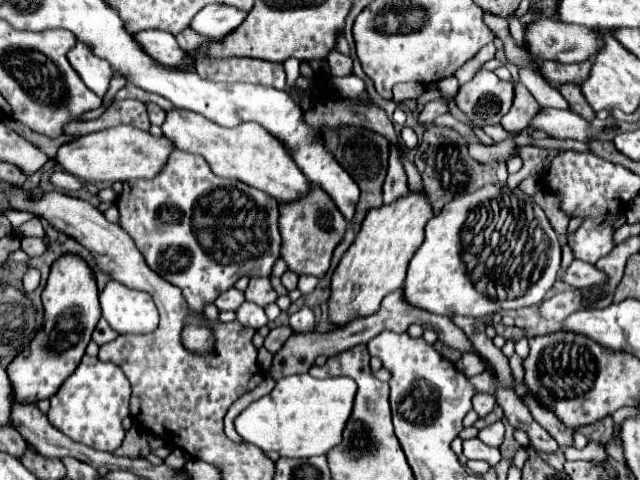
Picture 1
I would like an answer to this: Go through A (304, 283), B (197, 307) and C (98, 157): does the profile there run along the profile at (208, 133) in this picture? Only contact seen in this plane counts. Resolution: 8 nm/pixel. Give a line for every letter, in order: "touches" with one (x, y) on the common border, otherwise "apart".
A: apart
B: touches (227, 177)
C: touches (171, 140)

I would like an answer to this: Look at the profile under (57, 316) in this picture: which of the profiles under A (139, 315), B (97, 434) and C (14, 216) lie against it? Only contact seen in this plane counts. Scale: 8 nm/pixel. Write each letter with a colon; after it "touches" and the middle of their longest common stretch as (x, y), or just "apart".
A: touches (100, 304)
B: touches (67, 377)
C: apart

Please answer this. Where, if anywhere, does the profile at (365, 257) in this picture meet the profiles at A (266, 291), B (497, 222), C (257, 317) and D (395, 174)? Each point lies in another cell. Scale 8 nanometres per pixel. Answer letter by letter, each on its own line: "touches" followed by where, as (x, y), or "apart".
A: apart
B: touches (416, 250)
C: apart
D: touches (397, 200)

